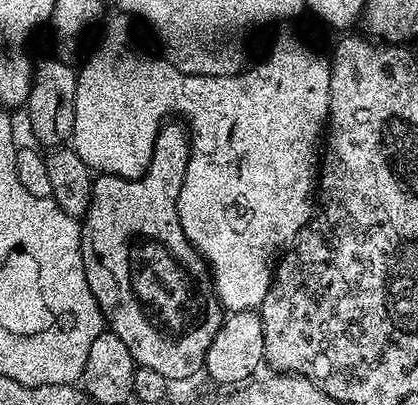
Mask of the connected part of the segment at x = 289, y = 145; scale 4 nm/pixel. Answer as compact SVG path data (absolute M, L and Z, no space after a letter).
M114 20L107 26L106 33L103 34L102 41L99 42L98 49L94 52L94 57L78 72L78 85L74 95L72 147L74 151L80 154L80 158L84 158L84 162L95 173L123 176L125 180L134 180L137 176L142 175L146 167L150 165L158 132L164 127L162 119L169 112L179 112L190 123L190 128L188 127L190 161L186 167L184 186L178 199L180 215L183 221L190 223L191 220L192 223L198 224L203 238L210 240L211 246L214 247L204 252L204 256L212 269L212 287L221 307L230 312L257 309L270 288L272 261L275 259L274 248L283 247L282 249L285 249L287 246L293 245L294 241L298 239L299 232L303 231L312 220L310 199L313 196L315 199L316 196L316 181L320 176L320 141L323 139L324 125L330 115L330 65L327 57L325 55L321 56L318 52L313 52L310 48L305 48L298 40L282 40L267 54L266 60L260 61L255 68L253 66L247 67L234 76L197 76L196 74L184 74L179 68L172 66L169 60L161 55L158 56L149 56L148 53L141 52L134 45L134 36L130 33L130 28L124 21Z

